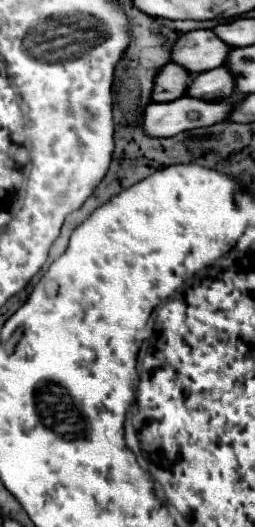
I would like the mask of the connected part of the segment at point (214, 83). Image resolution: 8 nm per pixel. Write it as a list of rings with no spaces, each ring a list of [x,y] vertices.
[[[220,66],[214,70],[206,70],[204,74],[196,74],[188,88],[188,96],[218,102],[234,94],[234,86],[236,86],[234,74],[228,68]]]

